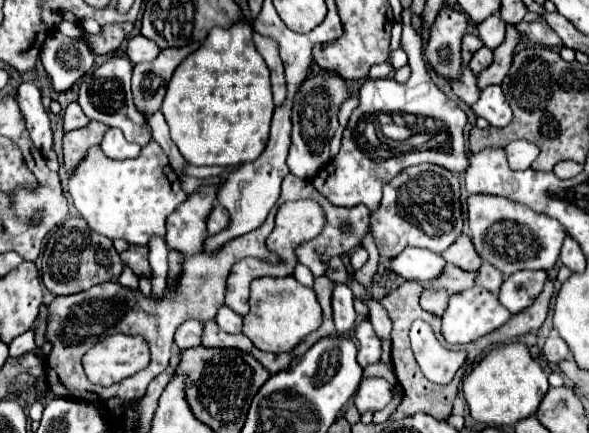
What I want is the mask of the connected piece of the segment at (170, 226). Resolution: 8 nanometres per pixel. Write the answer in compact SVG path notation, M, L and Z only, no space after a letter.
M200 186L186 198L170 218L166 218L166 244L184 256L204 250L206 218L216 202L218 186Z

